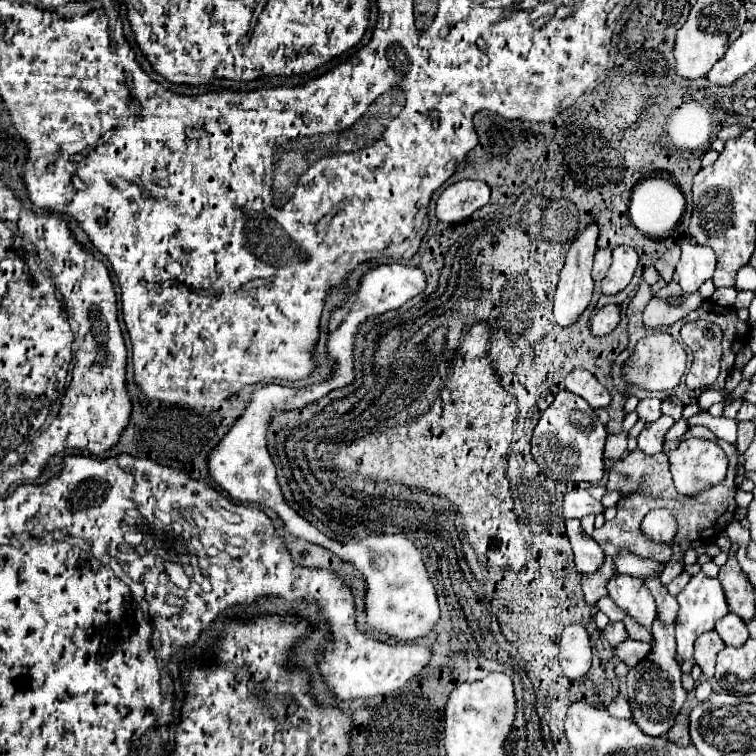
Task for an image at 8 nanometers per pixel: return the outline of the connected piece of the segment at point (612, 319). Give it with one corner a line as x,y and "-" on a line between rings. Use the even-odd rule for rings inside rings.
608,304
608,306
594,312
590,330
594,336
606,336
618,326
618,322
620,322
620,306

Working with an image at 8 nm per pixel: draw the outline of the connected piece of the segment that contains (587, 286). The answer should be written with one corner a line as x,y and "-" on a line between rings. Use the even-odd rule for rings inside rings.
590,224
570,246
566,264
560,272
556,296
554,296
554,320
558,322
560,328
568,328
570,324
574,324
590,304
592,290
594,290
594,280
592,280
590,272
592,272
592,260
594,260
594,252
596,252
596,240
598,240
598,228
596,228
596,224

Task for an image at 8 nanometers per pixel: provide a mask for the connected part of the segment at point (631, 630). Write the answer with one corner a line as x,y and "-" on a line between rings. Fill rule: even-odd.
630,616
624,618
624,624
626,624
626,632
628,632
628,636
630,636
632,640
640,640
640,642
650,642
650,640
652,640
650,630
648,630
646,626
638,624
636,620
632,620

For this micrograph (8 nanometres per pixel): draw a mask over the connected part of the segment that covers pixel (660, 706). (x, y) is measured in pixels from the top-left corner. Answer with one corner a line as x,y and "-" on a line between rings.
652,576
652,578
646,578
644,580
648,590
652,592
656,604
658,604
658,622
652,624
652,634
654,634
654,640
652,640
652,652
646,660
642,660
638,666
630,668
628,672
628,678
626,678
626,692
628,692
628,700
630,700
630,706
632,706
632,712
634,712
634,722
642,728
644,734
648,736
662,736
666,734
674,722
676,722
676,716
686,700
686,690
682,688
682,682
680,682
680,666
678,662
674,660
674,654
676,654
676,642
674,642
674,628
672,628
672,620
676,618
676,612
678,612
678,602
674,596
668,594
666,586
660,584
658,576

